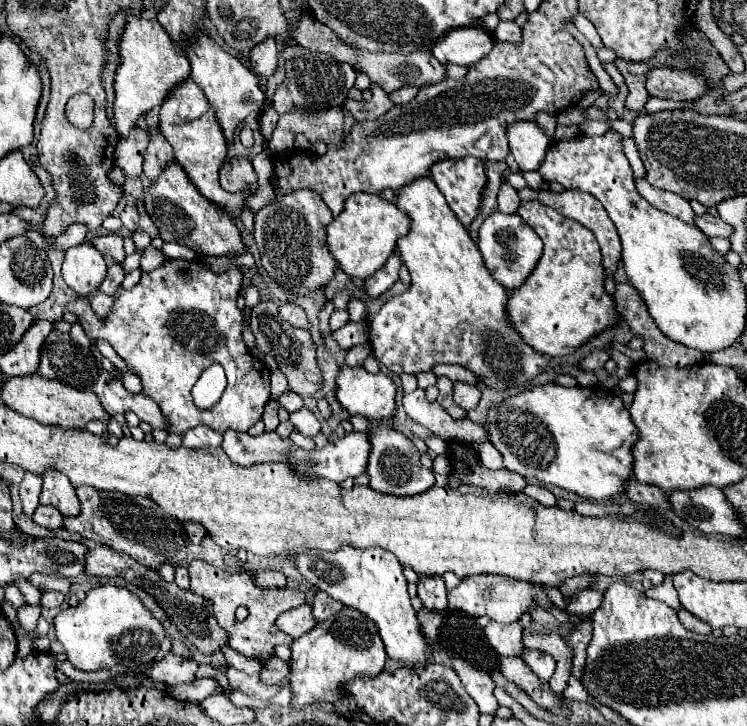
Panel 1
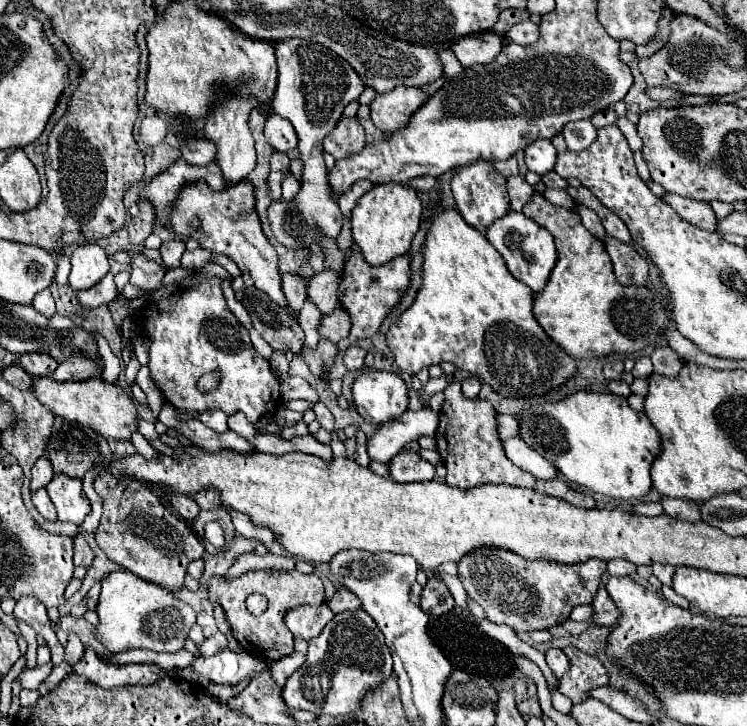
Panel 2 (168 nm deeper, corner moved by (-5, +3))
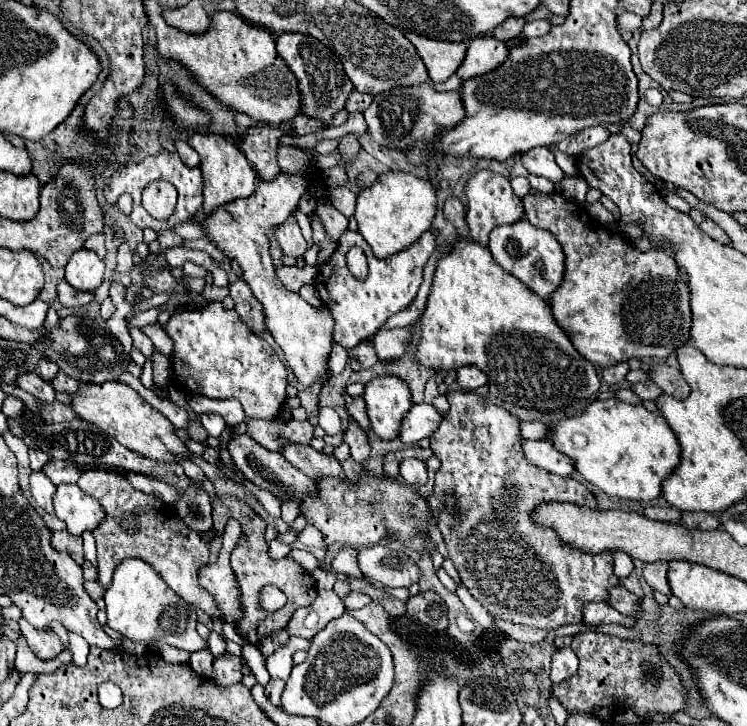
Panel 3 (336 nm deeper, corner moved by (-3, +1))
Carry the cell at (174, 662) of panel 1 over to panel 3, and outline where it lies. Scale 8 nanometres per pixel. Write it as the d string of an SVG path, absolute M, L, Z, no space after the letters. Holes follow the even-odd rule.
M223 655L215 659L213 665L213 679L221 685L233 685L233 683L241 683L243 673L241 673L241 659L235 655Z

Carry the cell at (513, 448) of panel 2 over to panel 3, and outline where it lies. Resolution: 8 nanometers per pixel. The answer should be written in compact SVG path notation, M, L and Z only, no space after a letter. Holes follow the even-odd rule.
M543 439L543 441L523 441L523 451L525 451L525 457L529 459L529 463L541 467L541 469L547 469L549 473L555 473L555 475L571 475L575 471L575 465L571 463L571 459L563 457L561 451L555 451L553 443L549 443L549 439Z

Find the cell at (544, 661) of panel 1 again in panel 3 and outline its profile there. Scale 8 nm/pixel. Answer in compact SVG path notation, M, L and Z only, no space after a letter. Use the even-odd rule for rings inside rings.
M569 647L555 651L555 655L551 659L551 681L561 683L561 681L569 679L571 675L575 675L577 665L579 665L579 661Z

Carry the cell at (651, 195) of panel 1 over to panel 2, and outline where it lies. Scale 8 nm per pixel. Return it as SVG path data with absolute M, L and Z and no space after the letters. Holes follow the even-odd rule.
M665 193L661 199L667 205L671 205L677 215L681 215L685 221L697 225L699 229L705 229L705 231L717 229L717 217L711 211L709 203L687 199L687 197L681 197L681 195L671 195L671 193Z

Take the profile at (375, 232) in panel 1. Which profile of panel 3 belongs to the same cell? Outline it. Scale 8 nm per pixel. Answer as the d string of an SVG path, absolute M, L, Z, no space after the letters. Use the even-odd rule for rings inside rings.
M387 171L377 181L363 189L357 197L355 217L359 221L359 233L371 245L375 257L385 259L393 253L407 249L415 243L433 223L437 213L437 191L431 181L421 179L405 171Z

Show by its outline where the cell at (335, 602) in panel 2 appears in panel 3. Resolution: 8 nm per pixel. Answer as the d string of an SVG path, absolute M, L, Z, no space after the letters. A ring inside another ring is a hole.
M351 591L349 597L345 599L347 609L361 609L361 607L365 607L369 603L371 603L371 597L367 597L365 593L355 593L355 591Z

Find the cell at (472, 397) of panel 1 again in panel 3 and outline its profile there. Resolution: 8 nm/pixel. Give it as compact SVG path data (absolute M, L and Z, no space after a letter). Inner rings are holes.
M467 365L467 367L459 367L459 371L457 371L457 383L465 391L475 391L477 387L483 387L487 383L487 377L477 367Z

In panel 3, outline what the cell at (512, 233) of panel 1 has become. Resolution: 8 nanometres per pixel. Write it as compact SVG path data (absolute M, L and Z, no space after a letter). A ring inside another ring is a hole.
M525 217L513 225L499 225L491 231L489 239L489 251L493 259L511 275L515 275L519 281L523 281L533 293L537 293L541 299L549 299L551 293L561 285L565 275L565 253L555 239L545 229L539 229L531 225Z

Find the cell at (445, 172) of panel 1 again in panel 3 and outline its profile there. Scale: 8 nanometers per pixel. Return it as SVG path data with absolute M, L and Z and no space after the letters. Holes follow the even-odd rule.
M477 171L469 179L465 193L467 193L467 223L469 223L469 229L471 229L471 239L477 241L483 247L487 247L491 229L495 229L499 225L511 225L511 223L519 221L525 213L523 201L513 193L509 179L499 175L499 173Z

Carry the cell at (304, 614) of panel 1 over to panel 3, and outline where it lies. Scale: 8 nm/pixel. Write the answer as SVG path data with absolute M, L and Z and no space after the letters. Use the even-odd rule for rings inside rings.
M319 589L313 605L295 611L293 619L287 625L287 631L289 635L313 639L313 635L317 635L331 619L337 619L343 613L343 601L331 589Z

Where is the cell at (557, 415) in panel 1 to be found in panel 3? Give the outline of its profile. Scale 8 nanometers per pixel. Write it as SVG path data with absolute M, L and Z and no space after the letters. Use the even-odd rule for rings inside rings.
M617 397L607 401L593 401L583 415L563 419L555 425L551 425L549 441L553 445L569 455L577 467L577 471L595 487L605 491L607 495L621 497L621 499L633 499L633 501L653 501L661 495L663 481L677 469L681 461L681 447L675 437L675 433L667 427L667 421L657 413L649 413L643 405L629 405Z

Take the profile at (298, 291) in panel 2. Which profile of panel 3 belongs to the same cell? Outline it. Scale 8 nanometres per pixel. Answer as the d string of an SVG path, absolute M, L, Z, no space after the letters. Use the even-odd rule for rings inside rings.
M285 265L277 267L277 277L293 293L297 293L303 283L313 283L315 275L317 275L317 269L315 267L309 267L309 265L305 265L303 269L299 269L295 265L293 267L285 267Z

